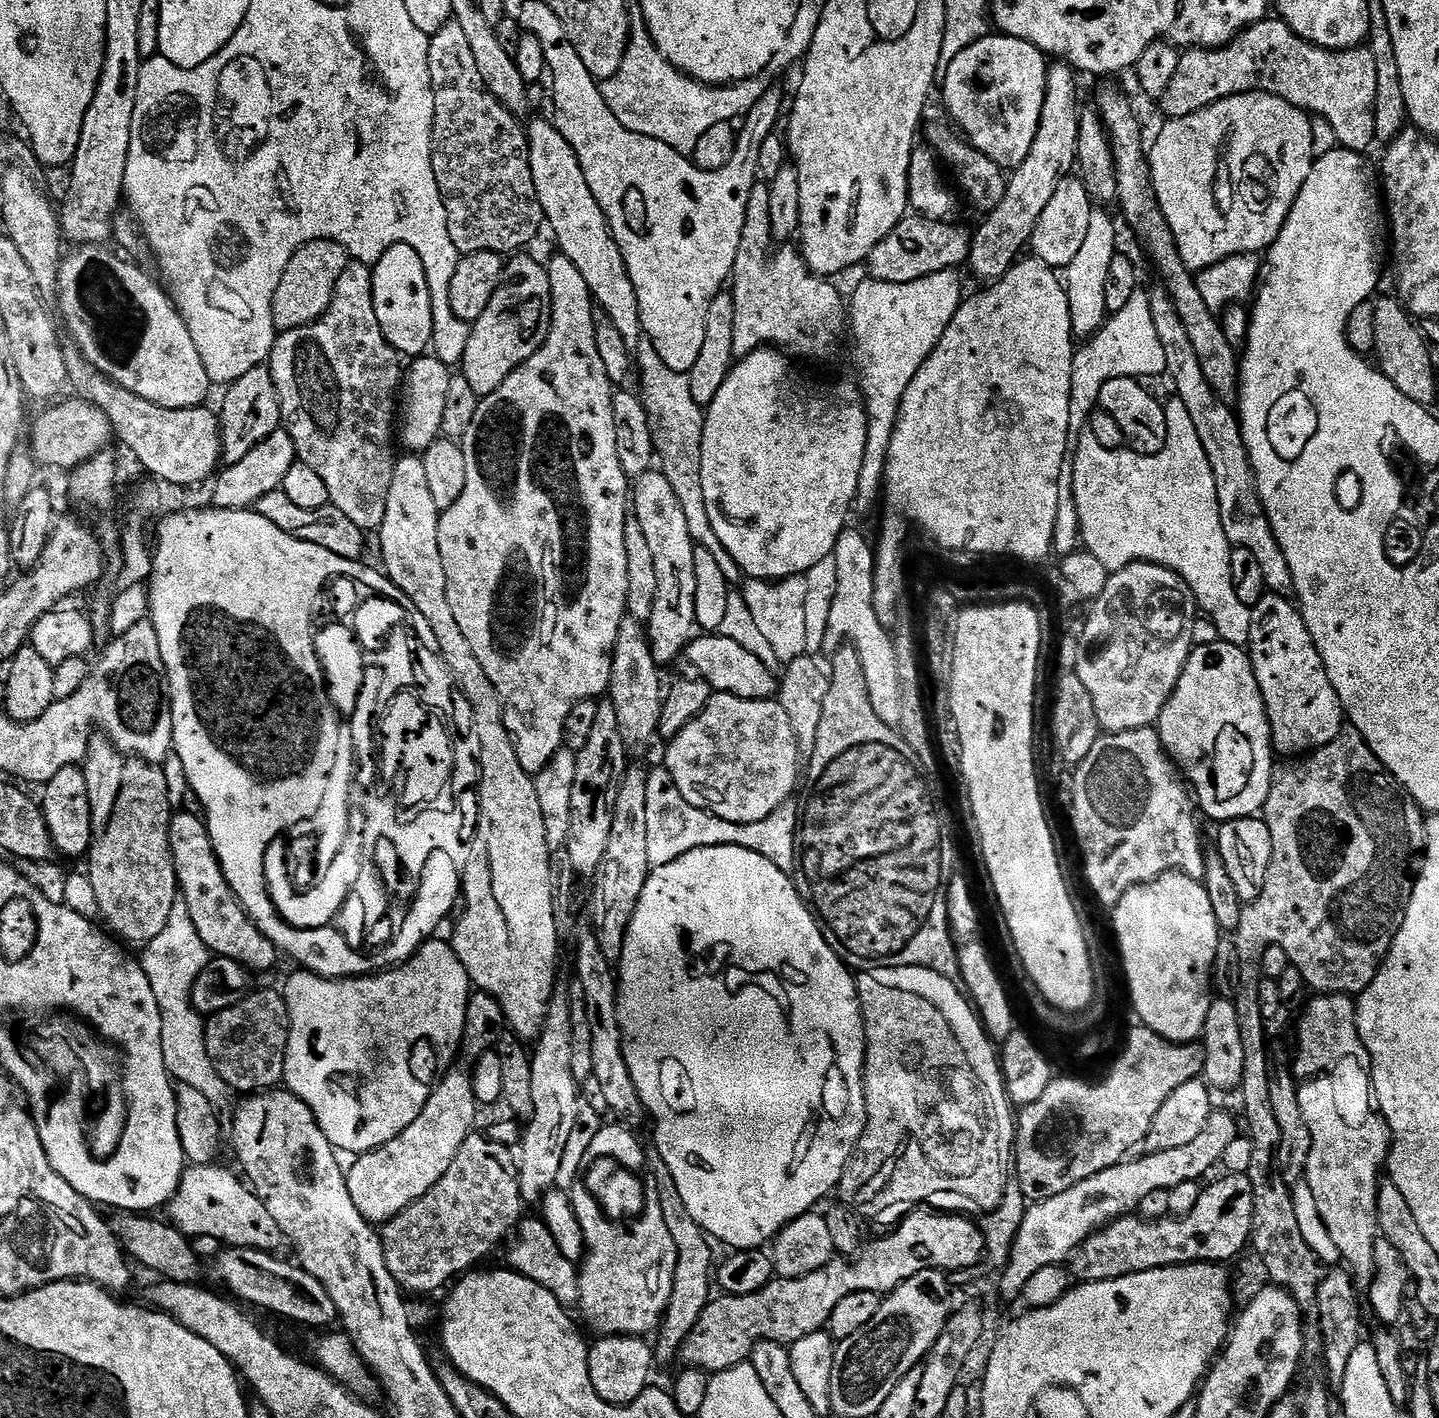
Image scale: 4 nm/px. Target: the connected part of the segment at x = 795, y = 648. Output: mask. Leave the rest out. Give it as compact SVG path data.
M789 577L782 581L749 579L744 588L746 602L761 631L776 650L779 663L787 664L807 653L807 614L810 584L807 577Z

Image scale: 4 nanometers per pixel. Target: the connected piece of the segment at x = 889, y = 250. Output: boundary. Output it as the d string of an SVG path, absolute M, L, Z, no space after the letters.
M905 218L888 235L888 239L873 250L868 259L871 277L888 283L910 283L939 271L959 269L959 264L969 259L973 237L956 222Z

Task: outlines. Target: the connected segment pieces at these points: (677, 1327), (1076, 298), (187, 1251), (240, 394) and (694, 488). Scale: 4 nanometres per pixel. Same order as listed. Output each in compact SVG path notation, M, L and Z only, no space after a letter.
M657 1167L656 1180L660 1193L662 1218L666 1228L670 1230L676 1247L676 1281L672 1291L672 1300L668 1304L666 1319L658 1329L660 1341L654 1344L654 1356L657 1361L672 1360L681 1355L688 1335L706 1310L708 1301L714 1290L714 1264L712 1266L712 1248L709 1237L700 1229L698 1222L694 1222L690 1210L686 1210L686 1202L682 1202L682 1194L678 1194L678 1186L674 1186L674 1178L667 1168Z
M1100 206L1093 207L1090 214L1090 231L1086 234L1086 242L1082 242L1082 250L1074 257L1066 269L1066 287L1068 301L1072 307L1072 335L1092 336L1104 324L1104 316L1109 315L1106 306L1106 274L1110 274L1110 262L1118 254L1116 248L1116 228L1112 220Z
M116 1214L111 1217L112 1232L120 1241L125 1253L137 1265L145 1264L152 1272L161 1272L159 1275L165 1280L173 1280L175 1284L199 1285L200 1264L202 1257L197 1254L193 1241L185 1236L179 1228L171 1223L163 1224L160 1220L152 1220L148 1214Z
M268 366L250 370L250 374L238 378L225 392L228 393L224 396L224 412L222 411L222 456L228 464L236 464L246 458L254 446L258 446L281 427L280 394L272 377L272 369Z
M641 339L638 349L638 376L644 382L643 395L648 395L647 403L660 415L660 424L664 427L662 436L662 471L664 477L674 486L674 494L678 494L678 502L682 502L682 510L686 513L686 522L690 526L693 541L701 548L708 548L714 558L721 562L728 560L728 551L722 542L718 542L718 534L714 534L714 526L710 526L710 510L706 510L706 494L702 494L702 438L704 437L705 409L694 398L691 379L683 372L670 370L666 362L662 362L662 354L652 345L651 340Z

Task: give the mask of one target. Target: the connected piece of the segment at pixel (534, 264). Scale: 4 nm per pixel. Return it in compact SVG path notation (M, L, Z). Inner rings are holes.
M516 254L507 261L504 283L496 291L494 298L490 298L490 306L486 306L482 318L471 325L470 342L462 361L462 375L472 383L474 390L482 398L494 394L494 390L498 390L498 386L502 386L502 382L510 378L515 368L527 362L546 342L552 329L552 287L547 267L543 263L539 264L534 257L524 255L528 254Z

